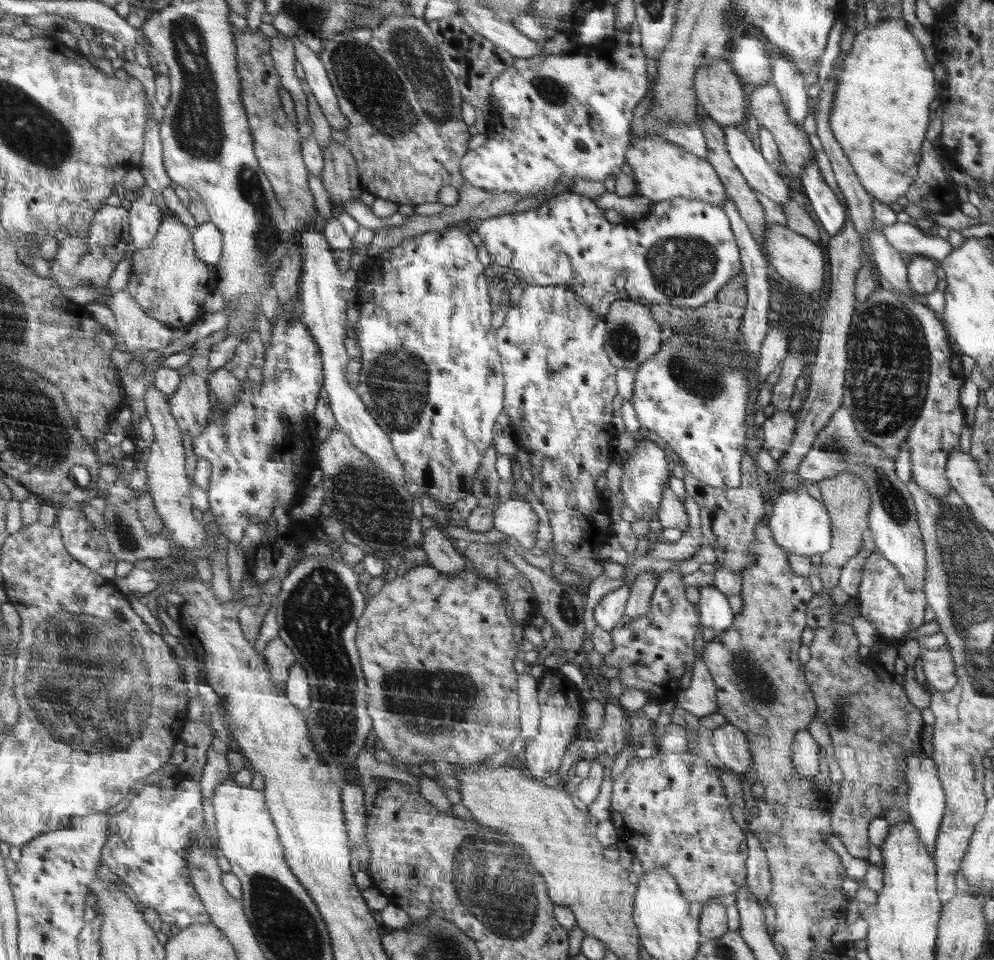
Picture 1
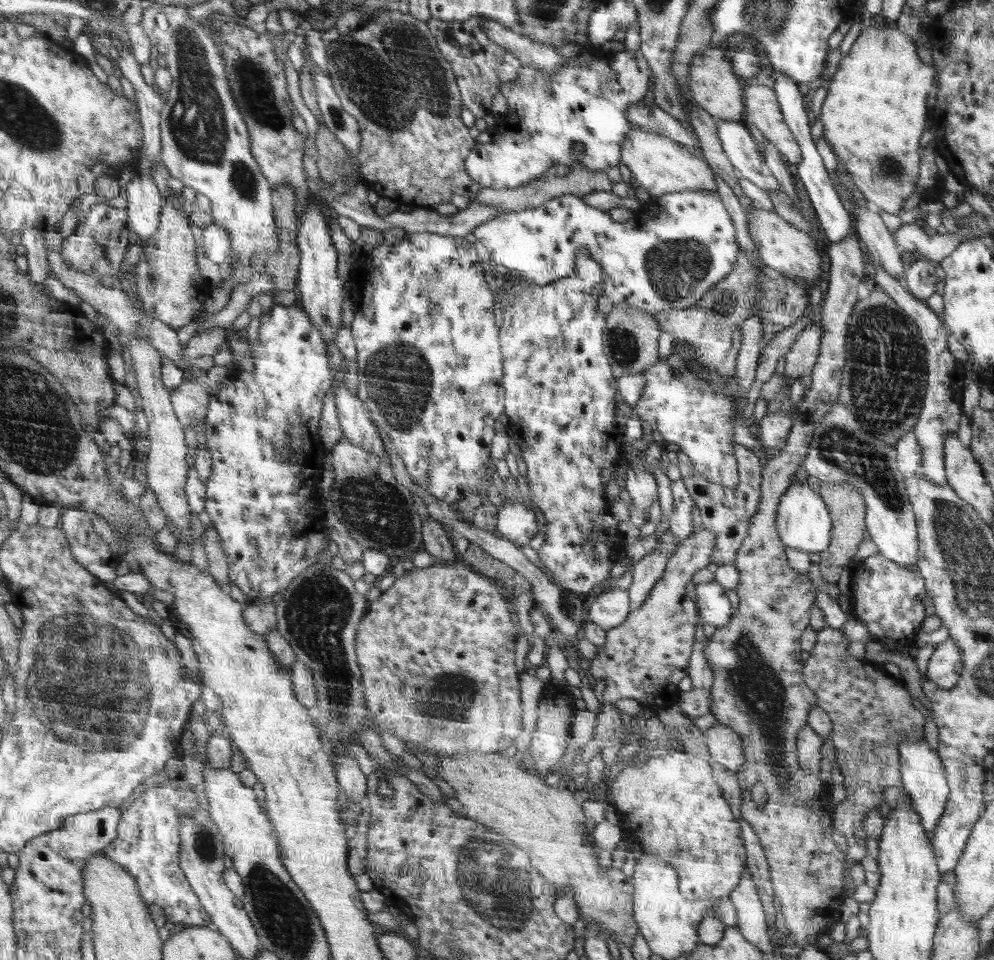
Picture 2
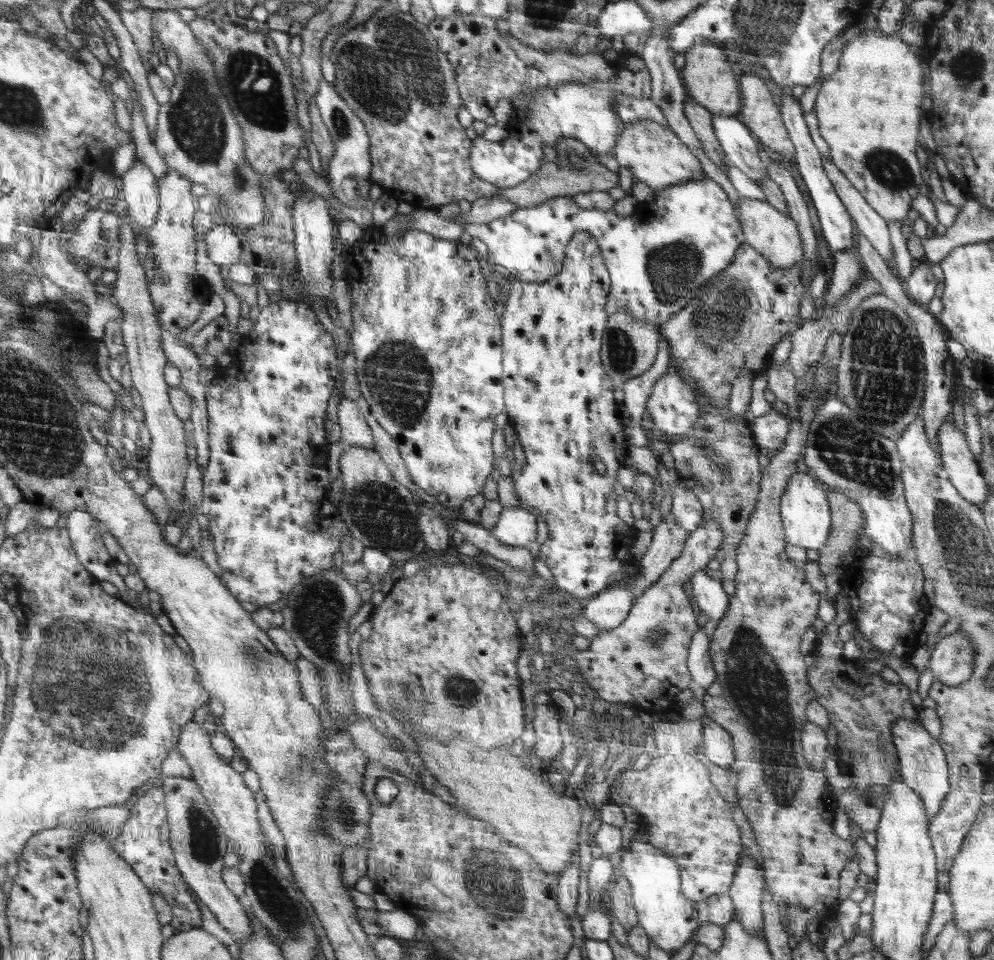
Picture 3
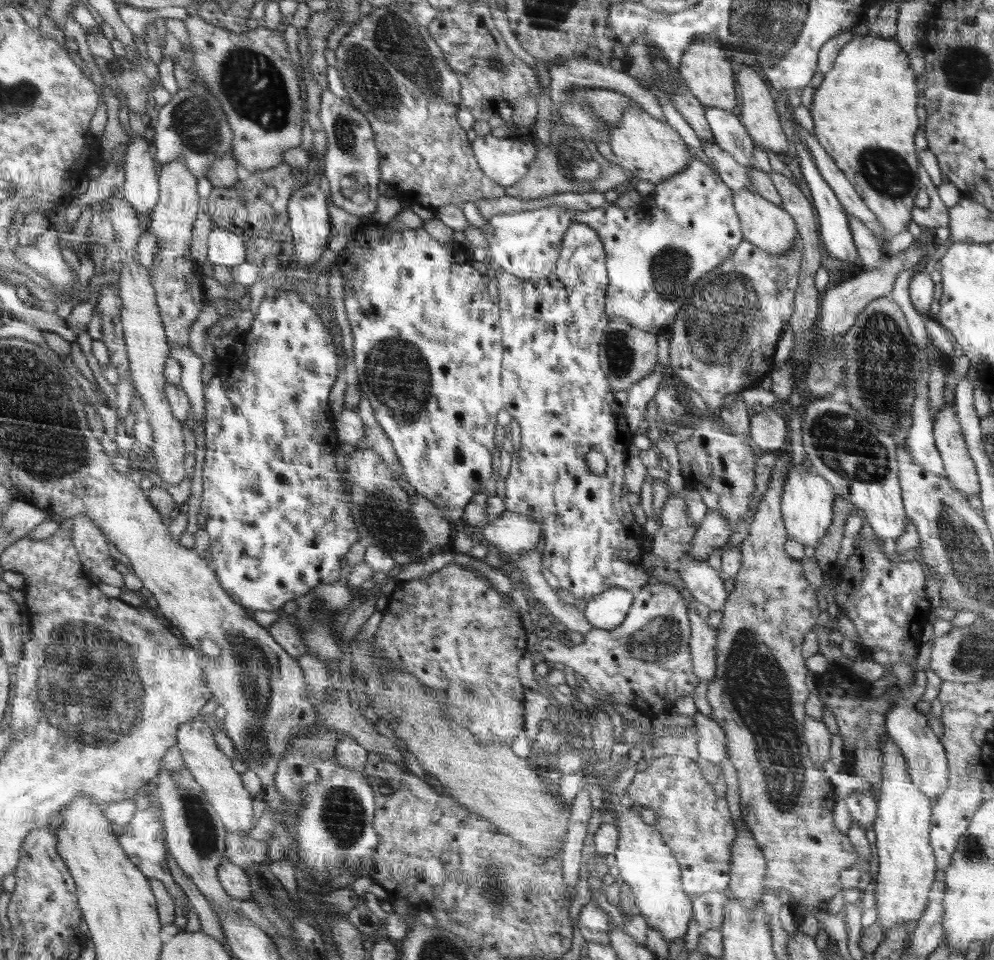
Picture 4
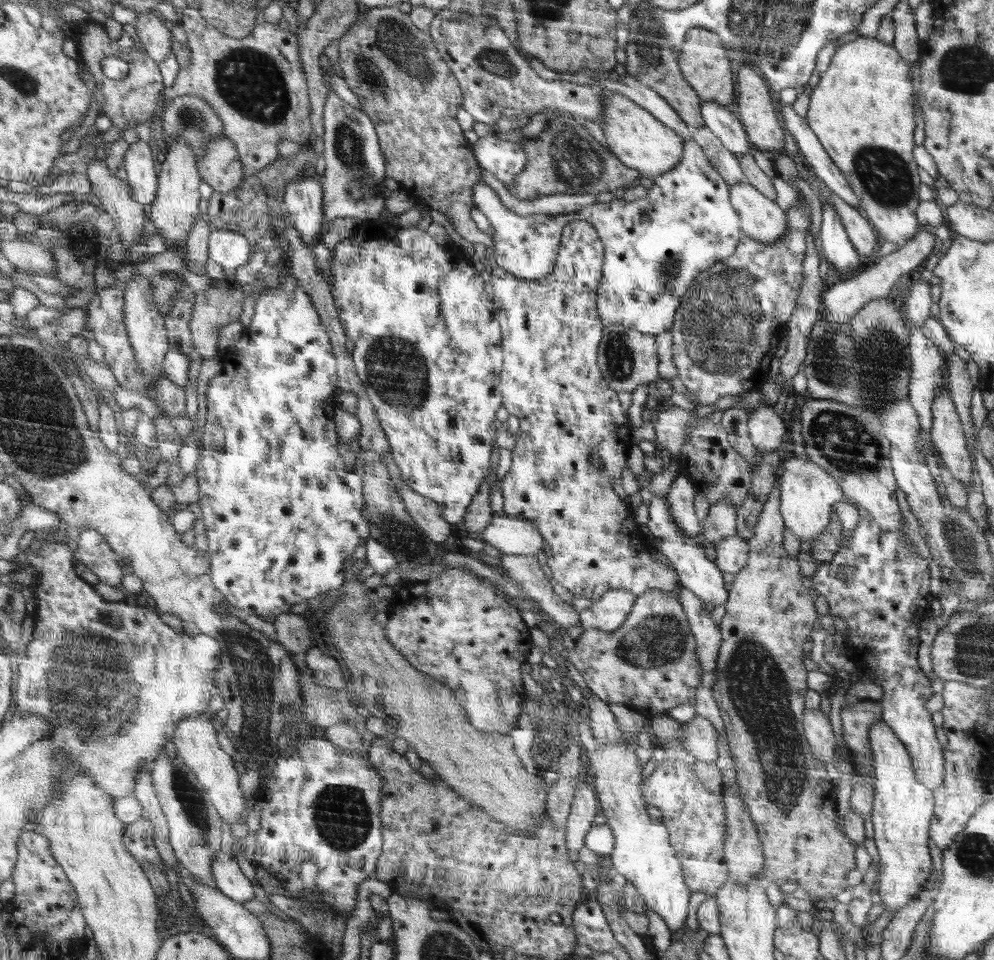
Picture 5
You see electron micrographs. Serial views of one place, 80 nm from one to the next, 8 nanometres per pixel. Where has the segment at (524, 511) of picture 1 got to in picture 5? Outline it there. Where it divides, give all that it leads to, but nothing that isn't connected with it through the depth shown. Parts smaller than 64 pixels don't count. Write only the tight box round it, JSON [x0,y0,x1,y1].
[480,514,545,556]

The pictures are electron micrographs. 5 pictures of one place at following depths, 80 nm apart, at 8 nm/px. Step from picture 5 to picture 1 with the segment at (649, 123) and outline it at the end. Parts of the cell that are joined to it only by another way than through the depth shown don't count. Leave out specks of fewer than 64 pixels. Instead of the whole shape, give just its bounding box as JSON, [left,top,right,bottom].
[625,137,728,207]

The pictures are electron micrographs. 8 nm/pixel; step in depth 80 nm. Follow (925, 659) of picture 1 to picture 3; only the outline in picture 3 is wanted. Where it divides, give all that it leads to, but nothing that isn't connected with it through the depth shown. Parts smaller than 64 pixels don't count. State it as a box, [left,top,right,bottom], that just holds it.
[928,631,977,686]

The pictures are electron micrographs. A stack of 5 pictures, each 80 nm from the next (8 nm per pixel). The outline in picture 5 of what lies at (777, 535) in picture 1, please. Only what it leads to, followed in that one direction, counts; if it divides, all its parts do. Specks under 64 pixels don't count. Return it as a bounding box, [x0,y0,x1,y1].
[779,448,846,541]

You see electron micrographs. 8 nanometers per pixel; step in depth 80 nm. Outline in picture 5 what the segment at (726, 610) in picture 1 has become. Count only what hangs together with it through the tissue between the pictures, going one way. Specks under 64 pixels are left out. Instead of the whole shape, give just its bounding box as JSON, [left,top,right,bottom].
[647,496,729,606]

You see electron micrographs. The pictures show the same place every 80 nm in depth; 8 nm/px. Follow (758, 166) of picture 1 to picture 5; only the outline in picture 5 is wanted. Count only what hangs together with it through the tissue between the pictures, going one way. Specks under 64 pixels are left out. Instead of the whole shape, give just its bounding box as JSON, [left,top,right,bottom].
[701,101,754,158]

